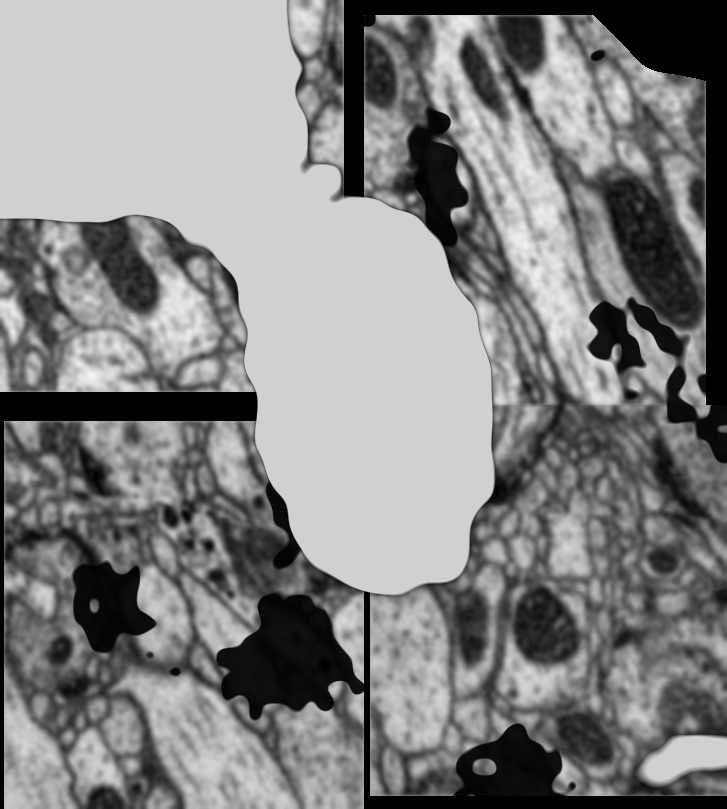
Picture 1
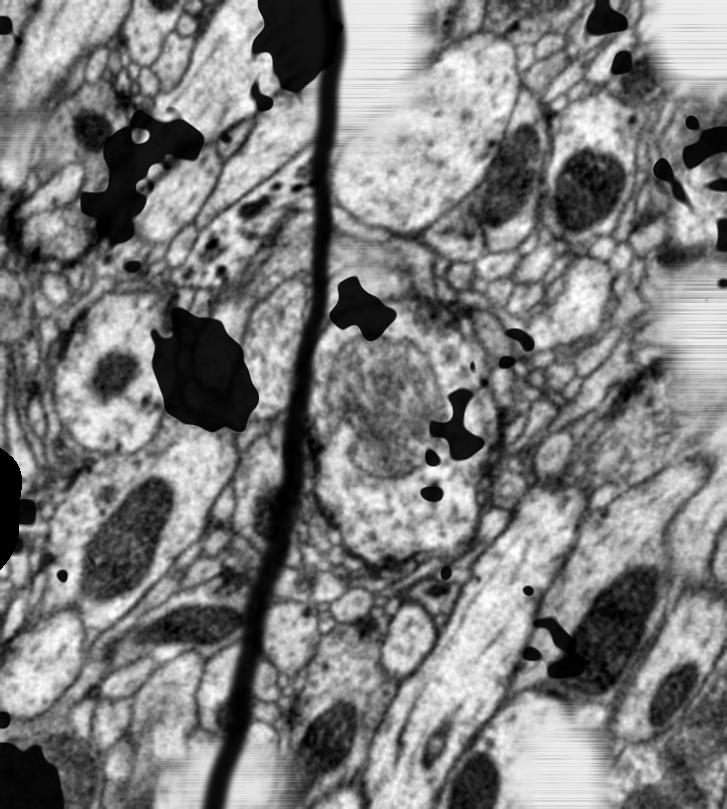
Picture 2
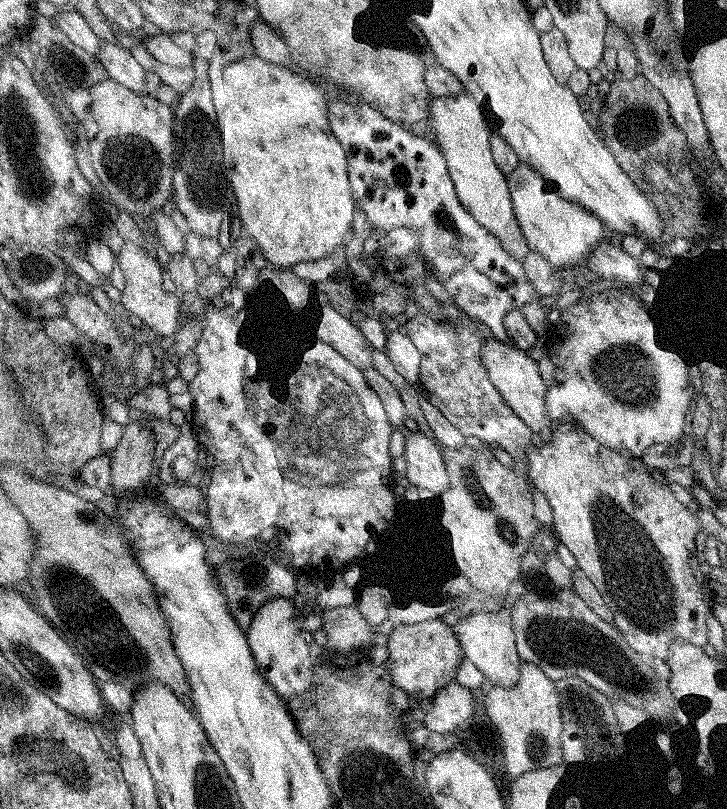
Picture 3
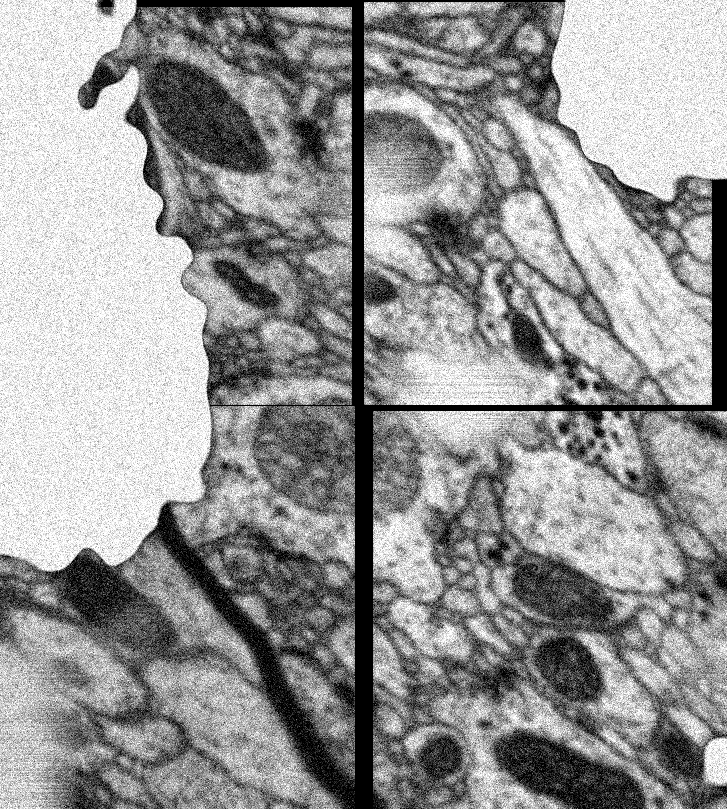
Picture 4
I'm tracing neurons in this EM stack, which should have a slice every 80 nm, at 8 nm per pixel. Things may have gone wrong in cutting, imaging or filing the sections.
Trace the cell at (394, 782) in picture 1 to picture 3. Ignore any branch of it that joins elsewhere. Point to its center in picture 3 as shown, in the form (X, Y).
(268, 47)

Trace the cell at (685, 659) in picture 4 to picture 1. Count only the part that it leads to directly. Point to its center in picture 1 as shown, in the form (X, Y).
(470, 715)

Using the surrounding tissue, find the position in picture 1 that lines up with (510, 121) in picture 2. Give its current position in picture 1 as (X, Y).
(452, 674)

